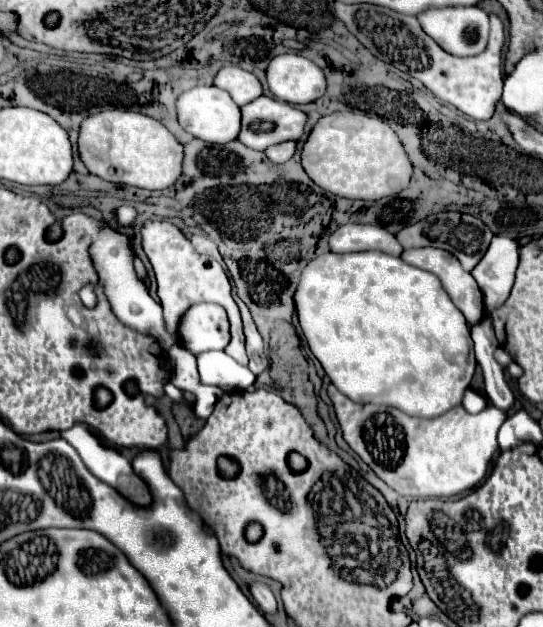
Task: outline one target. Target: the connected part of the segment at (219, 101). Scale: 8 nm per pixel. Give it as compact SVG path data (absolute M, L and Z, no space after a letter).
M196 86L178 98L178 122L186 132L192 136L210 142L210 144L226 144L238 138L240 134L240 108L238 104L226 94L226 90L218 86Z

